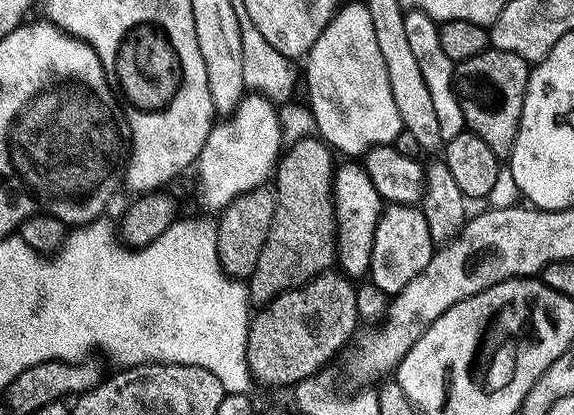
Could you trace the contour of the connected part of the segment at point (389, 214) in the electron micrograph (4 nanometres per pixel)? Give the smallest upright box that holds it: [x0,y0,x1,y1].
[369,204,433,296]

